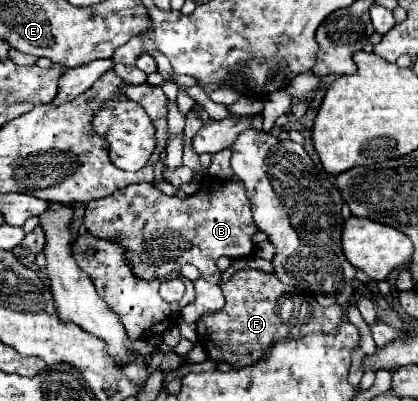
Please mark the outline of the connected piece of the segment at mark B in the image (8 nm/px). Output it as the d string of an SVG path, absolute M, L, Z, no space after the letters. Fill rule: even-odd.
M214 180L210 188L202 186L186 200L166 196L154 184L130 184L106 198L92 200L86 206L84 226L98 238L120 240L128 248L130 266L142 278L164 278L182 264L194 264L214 284L216 260L220 256L248 258L254 252L252 236L258 232L246 188L234 180Z

